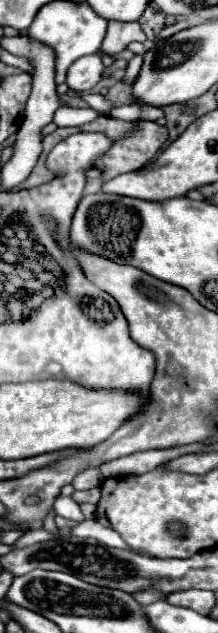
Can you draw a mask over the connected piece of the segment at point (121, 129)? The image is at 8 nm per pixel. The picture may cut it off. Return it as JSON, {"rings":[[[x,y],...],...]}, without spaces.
{"rings":[[[101,115],[97,119],[93,119],[91,123],[85,123],[85,125],[79,125],[79,127],[59,127],[55,133],[47,135],[43,139],[43,153],[39,157],[39,163],[35,165],[31,177],[23,183],[23,187],[39,187],[43,183],[49,183],[51,179],[55,179],[55,173],[51,173],[47,167],[45,167],[45,159],[47,159],[47,153],[51,151],[51,147],[55,147],[61,139],[67,139],[69,135],[73,133],[83,133],[83,131],[93,131],[93,133],[103,133],[111,139],[111,147],[105,155],[101,155],[97,161],[95,161],[95,169],[101,169],[103,175],[101,175],[101,181],[109,181],[121,173],[127,173],[127,171],[137,171],[141,169],[143,165],[147,165],[155,155],[157,151],[163,147],[163,143],[167,143],[167,127],[161,127],[153,121],[137,121],[137,123],[129,123],[129,121],[121,121],[121,119],[113,119],[109,115]]]}

